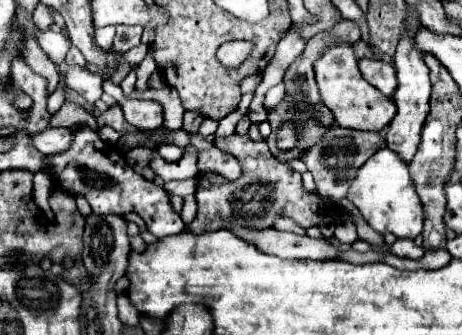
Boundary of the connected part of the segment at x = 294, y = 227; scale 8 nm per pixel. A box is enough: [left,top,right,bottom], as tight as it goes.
[273,215,305,235]

